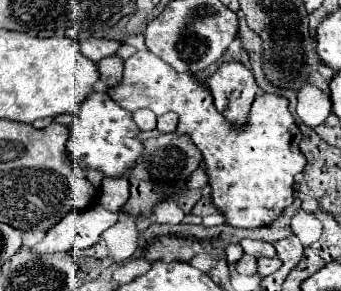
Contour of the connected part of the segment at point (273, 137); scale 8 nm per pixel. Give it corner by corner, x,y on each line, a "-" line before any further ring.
137,51
133,57
125,61
125,73
123,73
123,83
119,87
109,89
109,95
127,111
137,111
141,107
151,109
155,115
163,113
177,113
179,115
179,135
189,135
189,139
201,149
203,159
207,163
207,175
209,175
209,185
211,185
211,197
213,205
219,207
227,223
233,227
263,227
269,225
285,207
293,203
293,185
295,185
295,175
303,171
307,165
305,155
299,149
301,143
301,131
293,119
293,115
287,109
287,99
275,93
257,93
255,101
251,105
251,115
249,115
249,127
241,133
235,133
229,123
225,123
223,115
215,111
211,93
205,89
197,87
193,83
191,73
177,73
169,65
165,65
157,55
151,51

